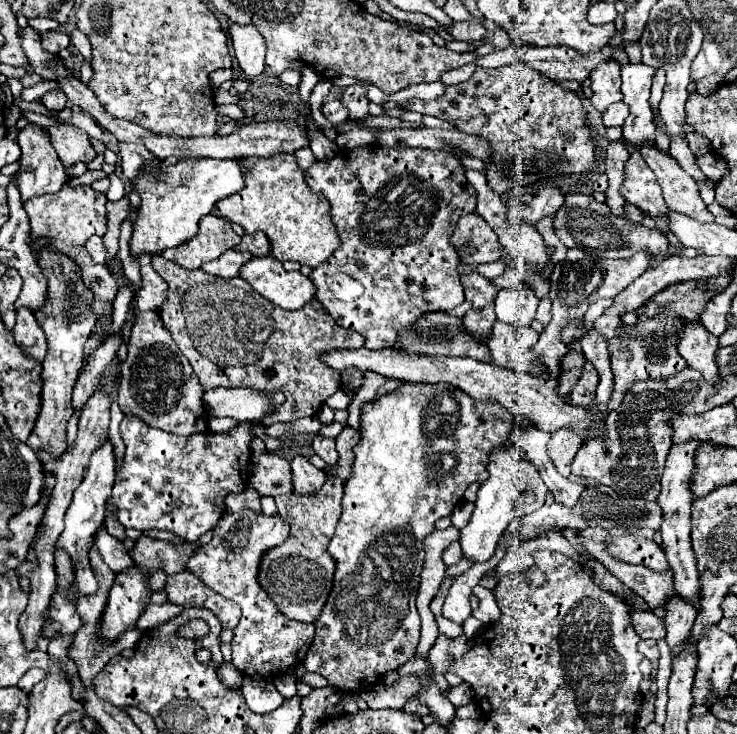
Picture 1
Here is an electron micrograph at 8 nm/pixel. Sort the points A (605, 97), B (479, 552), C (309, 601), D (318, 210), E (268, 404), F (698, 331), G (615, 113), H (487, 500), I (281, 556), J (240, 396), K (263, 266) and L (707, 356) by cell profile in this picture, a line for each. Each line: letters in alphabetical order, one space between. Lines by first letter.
A
B H
C I
D
E J
F L
G
K

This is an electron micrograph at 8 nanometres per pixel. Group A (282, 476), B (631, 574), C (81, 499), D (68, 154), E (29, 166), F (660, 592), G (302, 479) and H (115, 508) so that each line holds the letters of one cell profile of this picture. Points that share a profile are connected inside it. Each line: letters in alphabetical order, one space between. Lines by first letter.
A
B F
C
D
E
G
H

